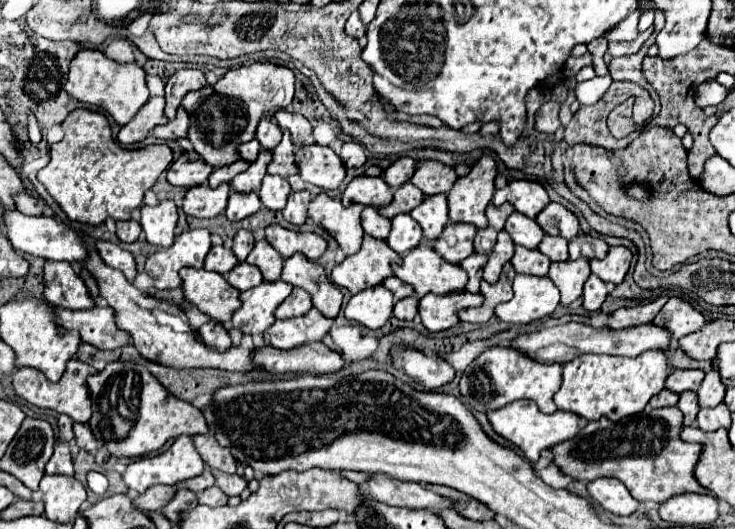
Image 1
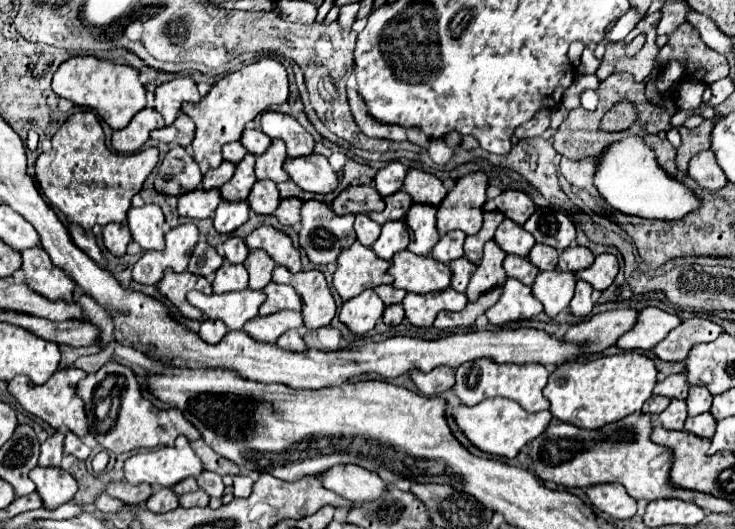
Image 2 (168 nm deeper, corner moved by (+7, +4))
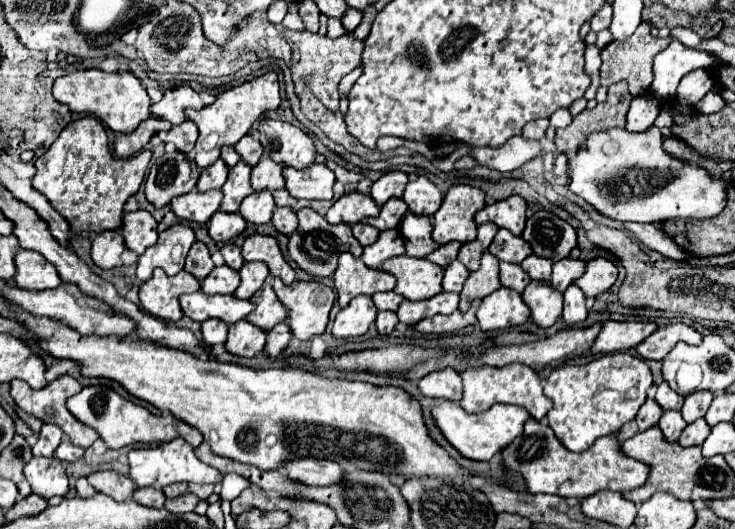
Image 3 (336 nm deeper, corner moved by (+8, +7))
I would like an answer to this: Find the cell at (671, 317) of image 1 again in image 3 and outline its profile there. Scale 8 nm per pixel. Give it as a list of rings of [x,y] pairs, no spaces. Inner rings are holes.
[[[606,321],[592,345],[584,355],[602,355],[634,349],[642,343],[650,333],[656,331],[654,323],[638,323],[638,321]]]

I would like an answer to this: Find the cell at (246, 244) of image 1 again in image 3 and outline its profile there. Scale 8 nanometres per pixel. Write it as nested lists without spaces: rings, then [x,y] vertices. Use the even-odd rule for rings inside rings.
[[[226,243],[226,245],[220,249],[220,253],[222,253],[222,257],[224,257],[224,261],[226,261],[228,267],[232,267],[232,269],[238,271],[238,269],[244,265],[242,255],[240,255],[240,247],[236,247],[234,243]]]

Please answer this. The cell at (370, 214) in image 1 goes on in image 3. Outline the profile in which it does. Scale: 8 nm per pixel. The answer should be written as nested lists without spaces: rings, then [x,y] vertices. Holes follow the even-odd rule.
[[[358,223],[358,225],[354,225],[354,227],[352,227],[352,233],[354,233],[354,237],[360,241],[362,247],[368,247],[368,245],[372,245],[372,243],[378,239],[378,229],[374,229],[374,227],[368,225],[368,223]]]

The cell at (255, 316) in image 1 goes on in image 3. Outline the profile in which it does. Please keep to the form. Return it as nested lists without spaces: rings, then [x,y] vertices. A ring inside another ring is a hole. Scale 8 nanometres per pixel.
[[[188,293],[180,299],[182,313],[192,321],[206,321],[206,319],[220,319],[228,325],[242,321],[252,309],[254,303],[240,301],[234,295],[206,295],[206,293]]]

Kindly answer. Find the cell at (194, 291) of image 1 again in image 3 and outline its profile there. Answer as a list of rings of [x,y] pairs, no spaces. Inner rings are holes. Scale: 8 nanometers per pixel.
[[[156,269],[154,277],[140,285],[138,297],[144,311],[148,311],[158,319],[176,323],[182,317],[178,297],[182,293],[194,293],[198,289],[200,289],[198,279],[194,279],[186,271],[180,271],[178,275],[170,277],[162,269]]]

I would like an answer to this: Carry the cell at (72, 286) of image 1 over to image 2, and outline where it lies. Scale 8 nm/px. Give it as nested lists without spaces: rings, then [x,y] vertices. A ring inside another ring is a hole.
[[[29,248],[23,252],[23,270],[27,276],[29,288],[49,300],[67,300],[73,302],[75,282],[53,266],[51,258],[43,248]]]

